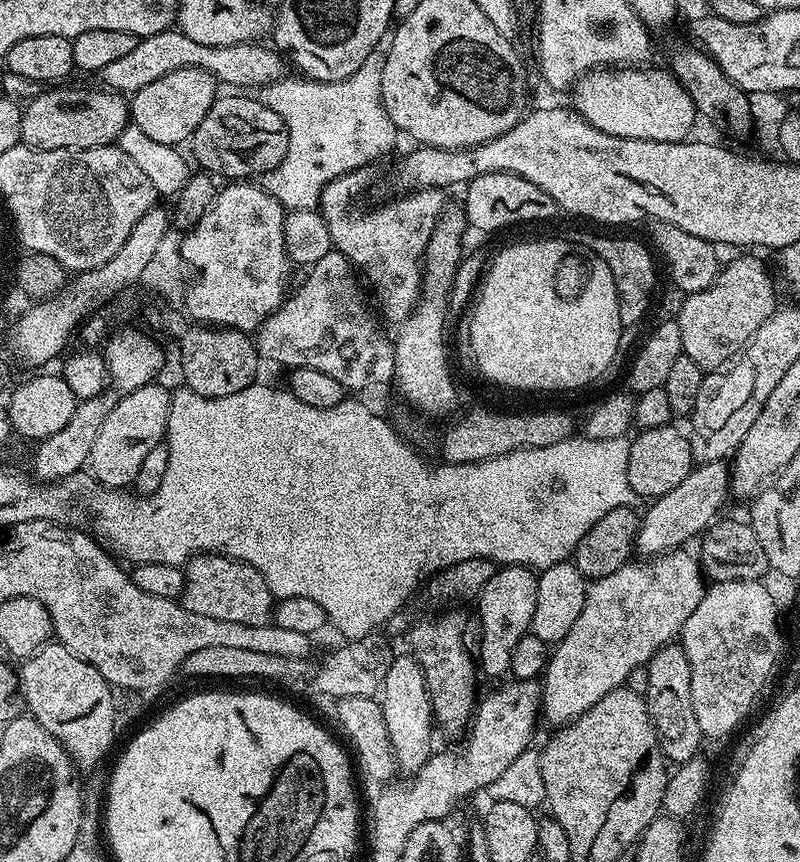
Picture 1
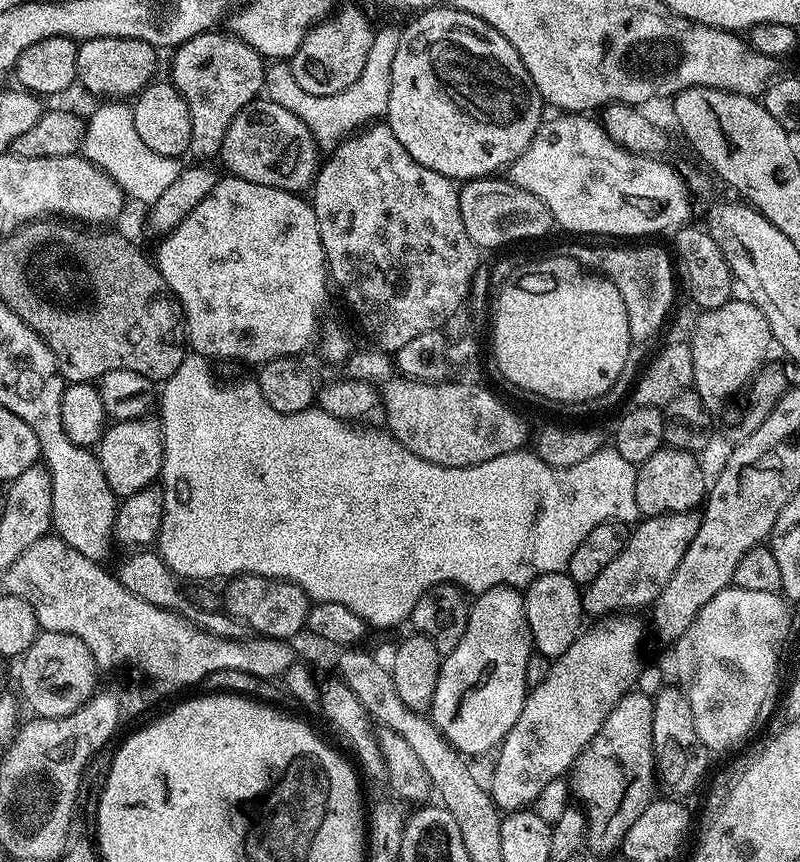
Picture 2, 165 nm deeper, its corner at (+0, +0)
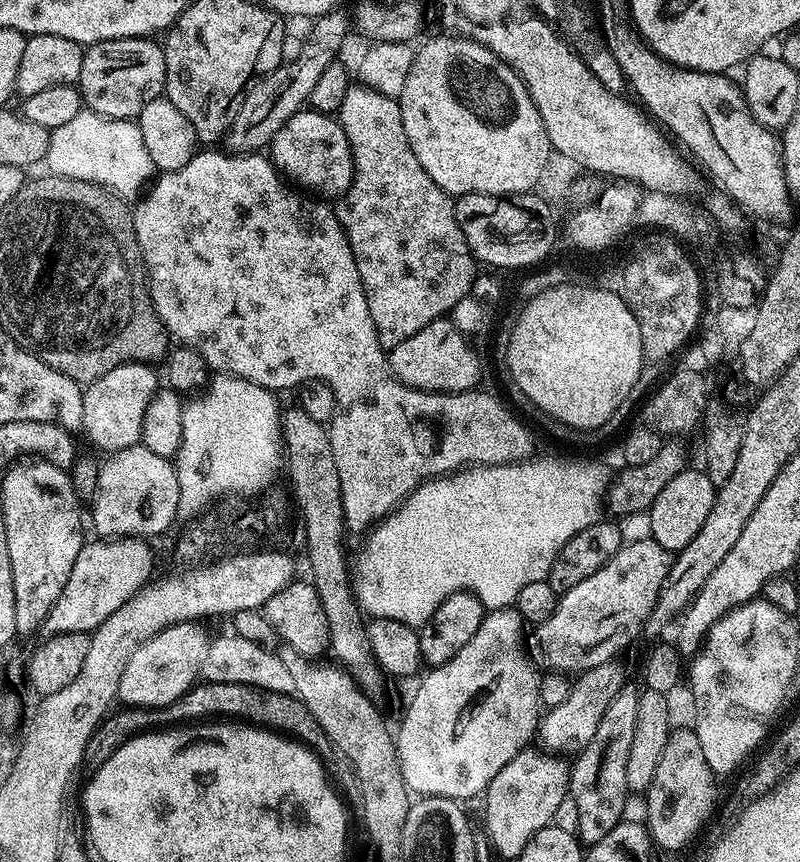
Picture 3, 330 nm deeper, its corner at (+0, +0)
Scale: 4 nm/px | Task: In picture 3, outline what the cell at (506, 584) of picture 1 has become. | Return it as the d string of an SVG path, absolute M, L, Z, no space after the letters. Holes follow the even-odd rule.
M515 607L485 611L474 638L470 638L450 662L433 667L419 677L420 685L404 712L400 732L398 728L394 736L402 778L409 793L420 798L445 796L457 802L465 802L471 796L479 797L488 791L494 774L533 743L532 735L533 738L537 735L542 719L538 698L541 673L536 672L524 649L524 628L526 621Z

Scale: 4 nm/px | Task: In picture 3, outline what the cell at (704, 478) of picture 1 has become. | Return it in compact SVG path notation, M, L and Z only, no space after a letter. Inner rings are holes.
M629 539L598 574L590 574L590 578L562 593L554 614L535 629L536 640L548 659L547 667L565 674L579 674L617 659L619 652L626 651L632 639L645 631L673 559L673 553L658 546L654 539Z

